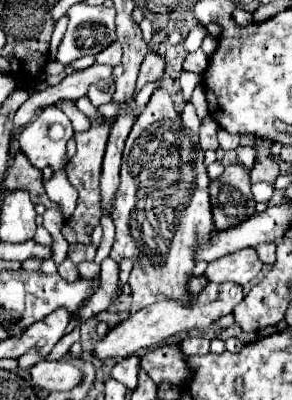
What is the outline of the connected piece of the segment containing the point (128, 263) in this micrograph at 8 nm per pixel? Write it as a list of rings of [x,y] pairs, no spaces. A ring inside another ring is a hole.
[[[123,259],[123,261],[119,262],[120,274],[119,274],[119,291],[117,296],[120,296],[123,293],[123,287],[128,282],[129,274],[133,267],[133,263],[130,259]]]

